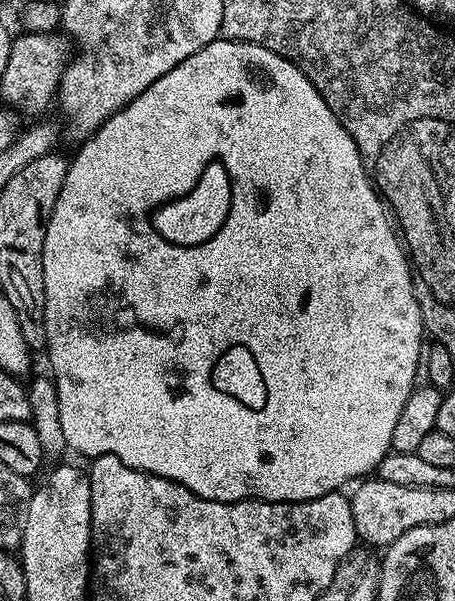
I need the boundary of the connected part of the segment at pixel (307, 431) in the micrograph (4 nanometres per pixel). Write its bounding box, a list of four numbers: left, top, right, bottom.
[42,37,424,503]

